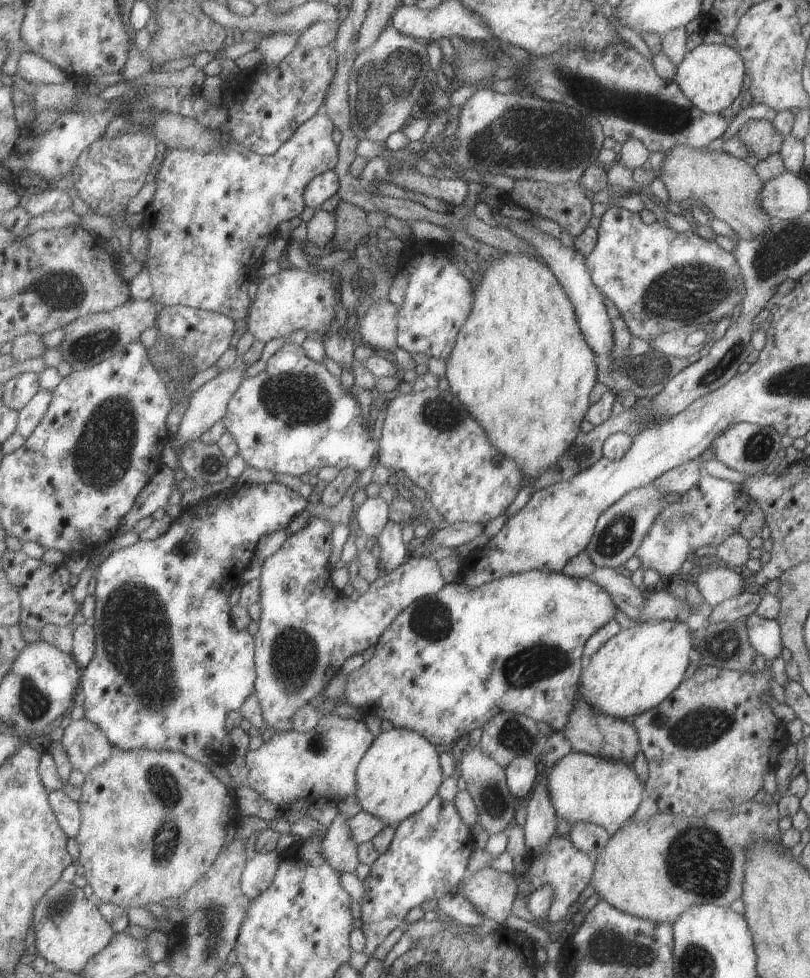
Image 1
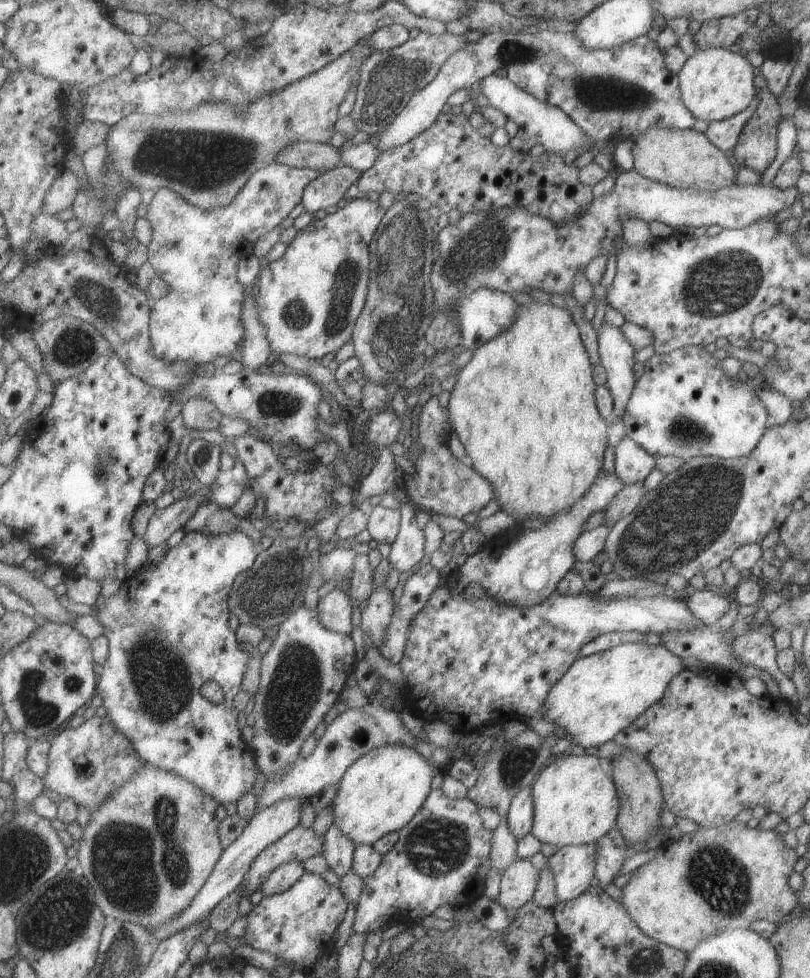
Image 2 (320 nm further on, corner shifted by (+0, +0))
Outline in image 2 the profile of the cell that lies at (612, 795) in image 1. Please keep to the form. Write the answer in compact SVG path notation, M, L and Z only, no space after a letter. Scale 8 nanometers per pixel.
M569 750L565 754L556 756L555 762L551 762L543 770L538 772L534 783L530 786L531 798L533 801L533 820L532 820L532 829L530 833L539 840L539 842L545 842L551 844L551 846L559 847L565 845L586 845L589 843L595 843L599 840L609 829L615 827L615 821L617 813L619 812L619 801L617 796L617 791L615 790L614 782L612 777L609 775L608 770L605 767L605 764L602 763L599 758L593 757L591 755L584 756L575 756Z

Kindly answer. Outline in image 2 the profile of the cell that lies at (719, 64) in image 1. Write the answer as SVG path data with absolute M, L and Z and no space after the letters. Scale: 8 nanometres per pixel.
M719 47L695 50L692 56L685 59L677 74L680 97L695 119L709 123L728 119L747 108L751 99L757 96L755 73L743 52L734 53Z

